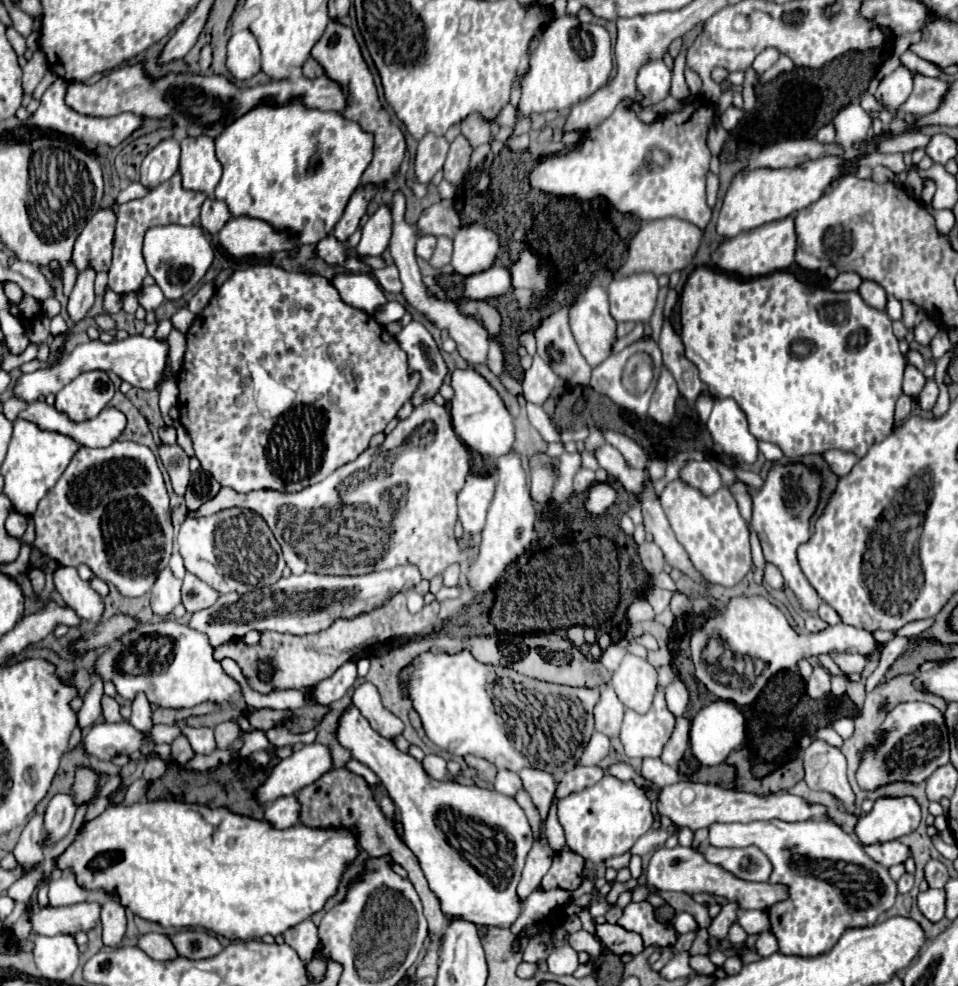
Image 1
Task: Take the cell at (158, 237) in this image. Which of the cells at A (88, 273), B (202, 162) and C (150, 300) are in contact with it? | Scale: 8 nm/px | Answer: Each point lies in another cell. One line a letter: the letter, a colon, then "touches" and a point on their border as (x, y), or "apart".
A: apart
B: apart
C: touches (161, 290)

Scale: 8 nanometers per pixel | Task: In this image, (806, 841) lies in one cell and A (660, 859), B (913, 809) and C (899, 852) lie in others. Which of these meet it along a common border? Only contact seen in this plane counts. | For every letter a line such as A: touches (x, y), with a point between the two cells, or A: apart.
A: touches (784, 886)
B: touches (856, 839)
C: touches (873, 859)

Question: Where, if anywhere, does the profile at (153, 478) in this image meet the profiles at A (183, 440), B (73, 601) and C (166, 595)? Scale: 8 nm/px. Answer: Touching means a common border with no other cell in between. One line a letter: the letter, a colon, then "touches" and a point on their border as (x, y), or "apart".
A: apart
B: touches (68, 565)
C: touches (156, 578)

